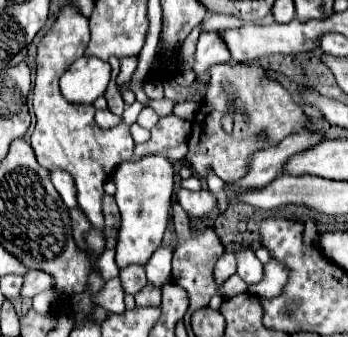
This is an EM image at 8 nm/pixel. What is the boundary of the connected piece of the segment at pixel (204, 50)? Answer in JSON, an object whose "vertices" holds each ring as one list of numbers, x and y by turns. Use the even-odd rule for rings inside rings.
{"vertices":[[201,33,199,43,197,43,197,51,195,51,195,63,193,63,195,75,201,77,201,75,209,73,209,69,213,65,229,61,231,55,225,47,227,45,223,45,223,39,217,33]]}

